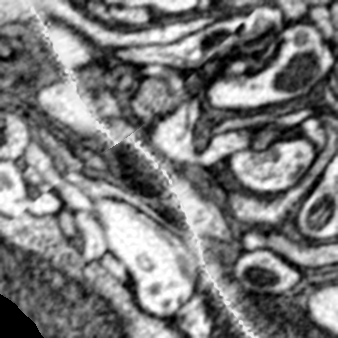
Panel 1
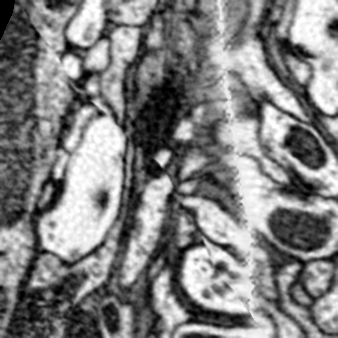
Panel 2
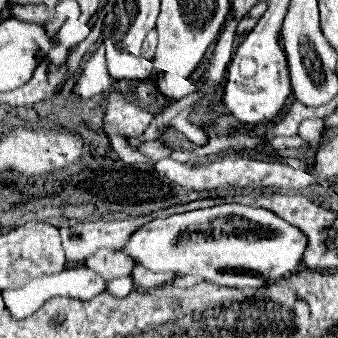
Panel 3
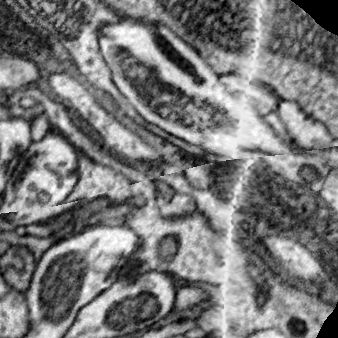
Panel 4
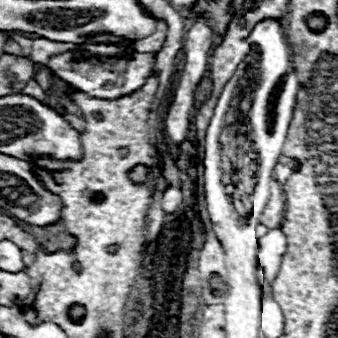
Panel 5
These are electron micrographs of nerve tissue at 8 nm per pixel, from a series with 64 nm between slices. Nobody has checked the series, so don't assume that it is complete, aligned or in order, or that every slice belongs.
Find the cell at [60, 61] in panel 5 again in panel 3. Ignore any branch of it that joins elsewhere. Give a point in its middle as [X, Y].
[258, 85]

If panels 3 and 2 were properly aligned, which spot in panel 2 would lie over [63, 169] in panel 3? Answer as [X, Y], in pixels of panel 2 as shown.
[199, 51]

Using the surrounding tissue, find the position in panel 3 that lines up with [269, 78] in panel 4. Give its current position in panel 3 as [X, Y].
[151, 301]

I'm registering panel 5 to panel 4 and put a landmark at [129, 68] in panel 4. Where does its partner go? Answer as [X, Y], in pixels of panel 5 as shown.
[245, 93]

